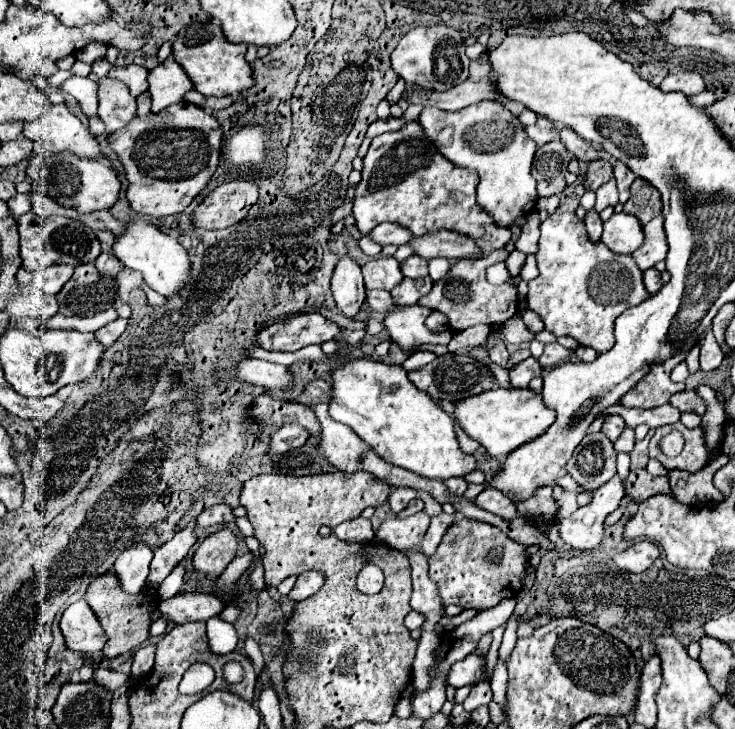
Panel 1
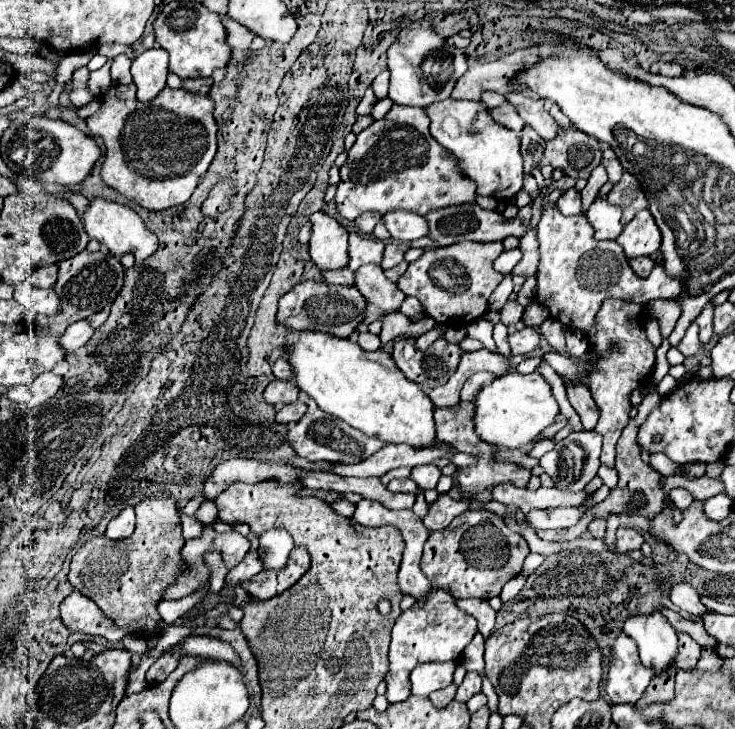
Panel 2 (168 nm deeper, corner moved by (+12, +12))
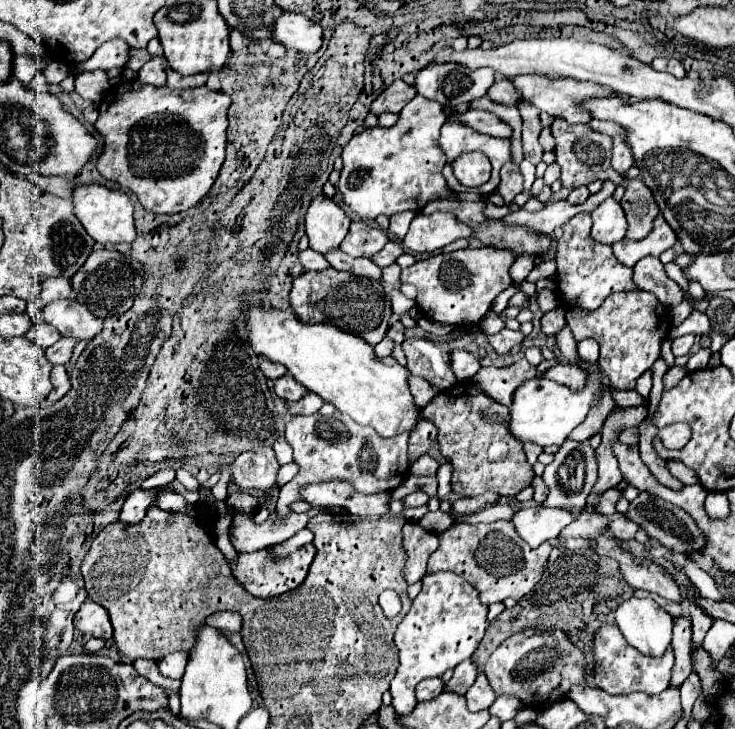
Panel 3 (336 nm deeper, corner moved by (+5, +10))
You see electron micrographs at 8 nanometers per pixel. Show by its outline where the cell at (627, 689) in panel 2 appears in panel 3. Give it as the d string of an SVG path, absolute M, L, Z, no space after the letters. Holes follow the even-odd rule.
M615 624L601 626L595 646L595 684L611 694L631 694L631 692L649 692L649 694L661 694L669 686L669 676L673 668L673 652L667 650L661 658L651 658L639 654L633 646L627 646L623 634L619 634L619 628Z

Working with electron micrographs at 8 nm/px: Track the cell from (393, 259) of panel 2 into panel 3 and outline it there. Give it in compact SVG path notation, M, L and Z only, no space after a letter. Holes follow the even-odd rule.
M387 242L387 246L385 246L381 252L377 252L375 256L371 256L371 260L373 260L379 268L387 268L387 266L395 264L401 254L403 254L403 248L401 248L397 242Z

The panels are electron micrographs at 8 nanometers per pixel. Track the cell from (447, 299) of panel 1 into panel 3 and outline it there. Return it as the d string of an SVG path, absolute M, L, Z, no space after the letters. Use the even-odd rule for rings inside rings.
M491 246L465 248L419 260L401 272L401 280L417 286L417 306L431 320L449 326L469 326L477 324L489 312L495 296L513 282L509 276L513 260L515 256L509 250L491 250Z

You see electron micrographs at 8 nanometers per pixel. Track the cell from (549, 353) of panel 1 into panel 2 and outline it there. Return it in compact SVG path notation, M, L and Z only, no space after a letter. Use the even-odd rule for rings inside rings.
M524 328L522 332L514 332L508 336L508 344L510 344L510 350L514 356L536 350L538 342L540 342L540 334L534 328Z

